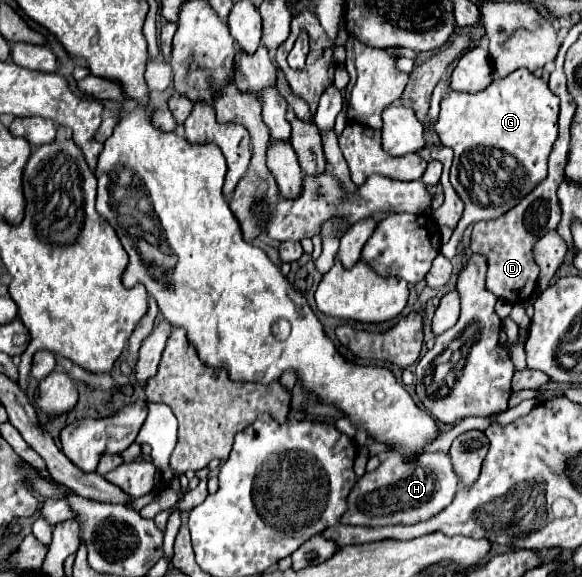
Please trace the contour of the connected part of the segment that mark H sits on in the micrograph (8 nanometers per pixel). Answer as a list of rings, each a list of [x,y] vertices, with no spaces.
[[[423,452],[415,464],[407,464],[401,454],[385,454],[379,468],[365,472],[347,496],[347,512],[341,524],[351,526],[389,526],[389,524],[417,524],[437,516],[445,510],[455,492],[459,478],[451,468],[451,458],[445,452]]]

